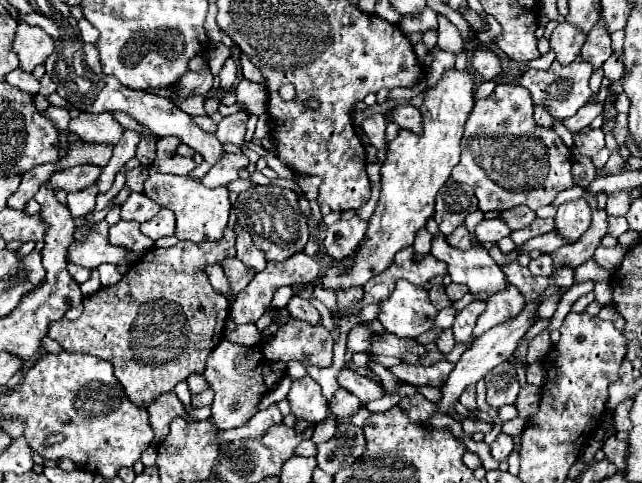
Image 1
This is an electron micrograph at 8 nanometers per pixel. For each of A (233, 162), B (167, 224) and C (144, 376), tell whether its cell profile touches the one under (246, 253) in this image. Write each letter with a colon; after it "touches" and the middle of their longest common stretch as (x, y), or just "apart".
A: apart
B: apart
C: touches (235, 243)

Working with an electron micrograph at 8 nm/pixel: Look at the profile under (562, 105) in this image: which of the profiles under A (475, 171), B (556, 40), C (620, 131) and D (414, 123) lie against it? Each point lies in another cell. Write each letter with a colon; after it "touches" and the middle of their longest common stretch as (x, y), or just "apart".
A: touches (529, 93)
B: touches (568, 63)
C: apart
D: apart

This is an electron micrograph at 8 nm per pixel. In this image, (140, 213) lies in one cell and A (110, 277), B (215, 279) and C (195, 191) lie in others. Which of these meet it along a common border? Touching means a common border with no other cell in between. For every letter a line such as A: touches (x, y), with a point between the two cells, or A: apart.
A: apart
B: apart
C: touches (152, 200)

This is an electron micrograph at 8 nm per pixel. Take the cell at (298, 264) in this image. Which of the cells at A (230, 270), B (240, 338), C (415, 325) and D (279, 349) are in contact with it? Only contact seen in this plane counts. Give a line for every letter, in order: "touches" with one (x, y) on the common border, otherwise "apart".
A: touches (246, 285)
B: touches (245, 323)
C: apart
D: apart

